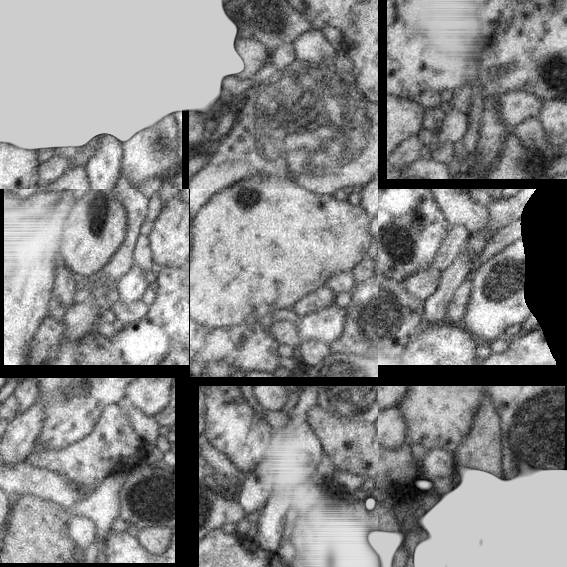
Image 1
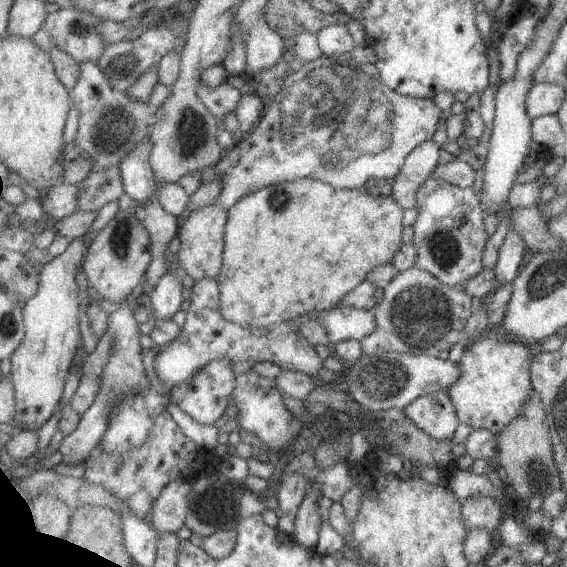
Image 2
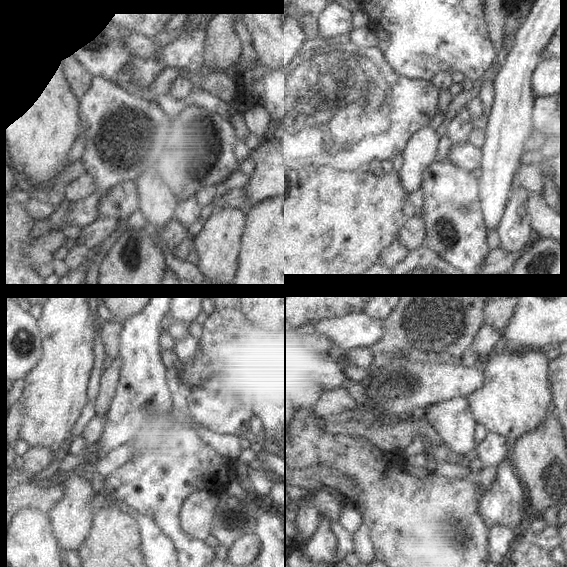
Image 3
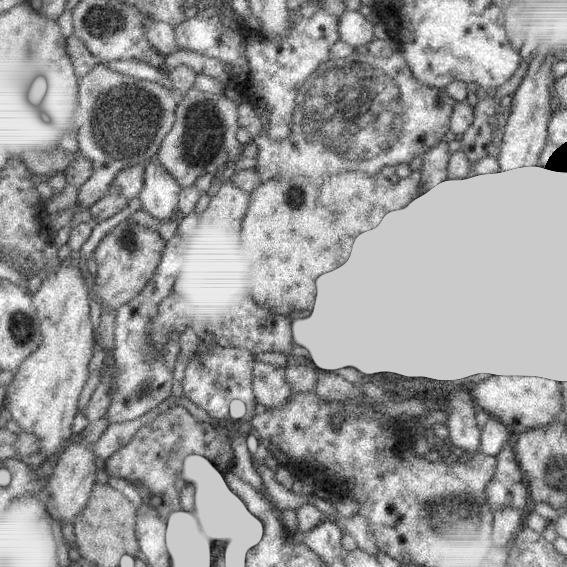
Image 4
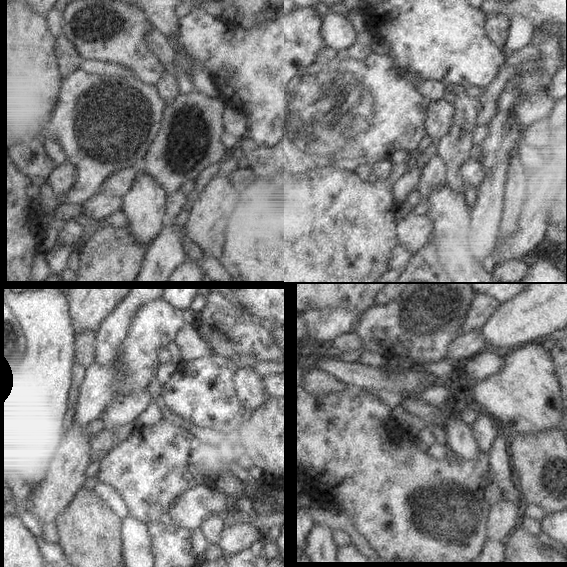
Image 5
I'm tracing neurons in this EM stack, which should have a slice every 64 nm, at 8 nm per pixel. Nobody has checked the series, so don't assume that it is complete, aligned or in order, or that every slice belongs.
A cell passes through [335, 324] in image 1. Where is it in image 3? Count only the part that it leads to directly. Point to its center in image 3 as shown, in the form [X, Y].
[362, 330]

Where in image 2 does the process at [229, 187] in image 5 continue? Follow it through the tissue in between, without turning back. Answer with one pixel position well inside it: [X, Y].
[203, 240]

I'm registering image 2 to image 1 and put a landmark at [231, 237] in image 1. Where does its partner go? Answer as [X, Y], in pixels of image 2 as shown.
[264, 240]

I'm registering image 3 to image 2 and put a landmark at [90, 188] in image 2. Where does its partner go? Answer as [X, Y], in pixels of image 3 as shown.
[106, 200]

